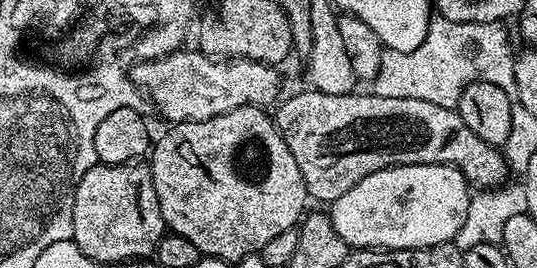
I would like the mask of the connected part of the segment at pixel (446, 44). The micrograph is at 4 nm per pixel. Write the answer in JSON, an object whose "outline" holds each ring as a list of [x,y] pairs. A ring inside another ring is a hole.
{"outline":[[[442,17],[432,18],[427,36],[412,51],[384,50],[381,69],[373,84],[374,94],[381,97],[409,97],[417,101],[433,101],[452,109],[458,108],[461,93],[471,83],[489,81],[497,89],[518,96],[515,84],[516,56],[511,55],[511,39],[502,22],[458,23]]]}

